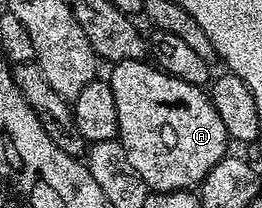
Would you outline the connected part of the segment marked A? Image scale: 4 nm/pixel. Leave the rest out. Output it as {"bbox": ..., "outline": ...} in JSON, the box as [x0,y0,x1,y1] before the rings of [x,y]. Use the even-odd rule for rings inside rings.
{"bbox":[109,60,229,192],"outline":[[[120,60],[110,65],[109,83],[113,98],[117,98],[118,139],[129,154],[133,170],[142,178],[151,192],[186,192],[195,190],[203,180],[228,155],[229,137],[210,95],[200,85],[190,84],[156,68],[143,60]]]}

